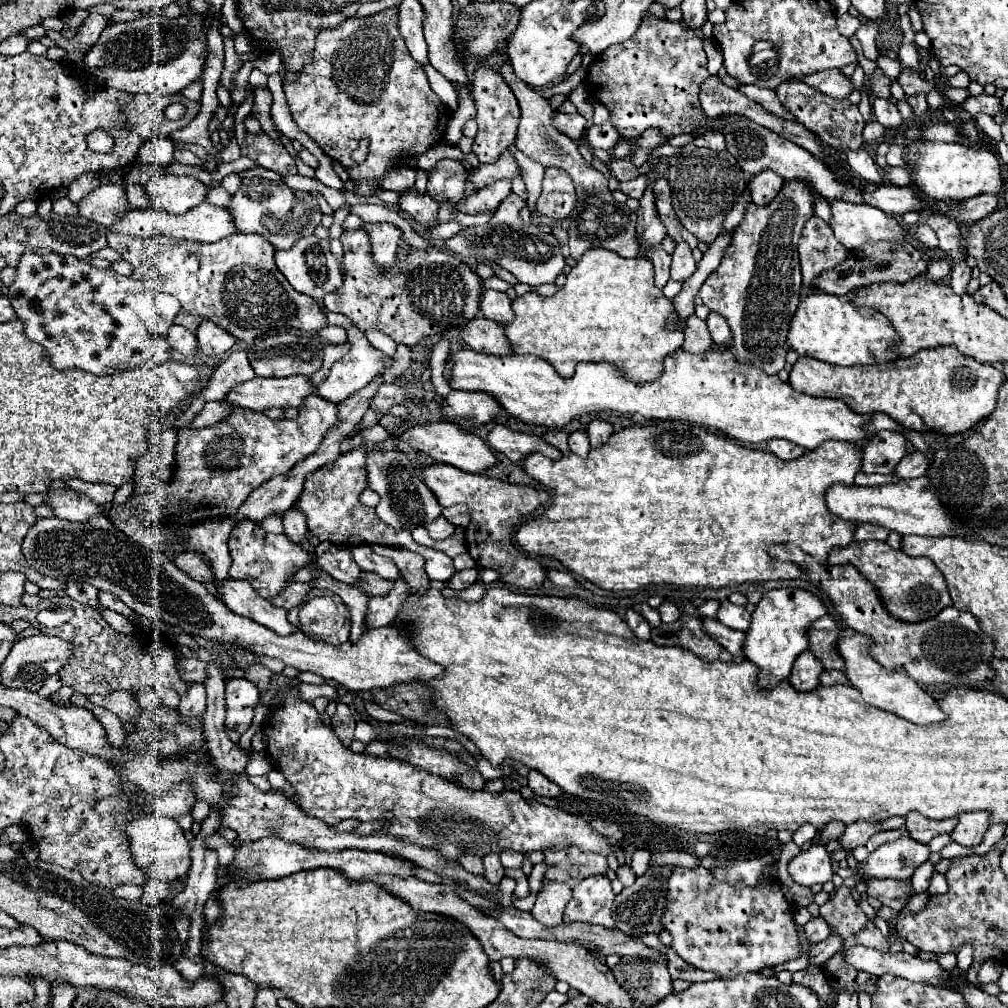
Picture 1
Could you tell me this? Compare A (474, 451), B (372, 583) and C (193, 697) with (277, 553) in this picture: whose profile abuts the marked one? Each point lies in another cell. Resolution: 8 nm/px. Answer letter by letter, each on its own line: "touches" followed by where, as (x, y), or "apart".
A: apart
B: apart
C: apart

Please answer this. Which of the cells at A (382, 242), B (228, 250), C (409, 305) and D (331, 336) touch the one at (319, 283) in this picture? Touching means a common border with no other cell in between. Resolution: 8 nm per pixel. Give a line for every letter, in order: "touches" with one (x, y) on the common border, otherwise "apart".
A: apart
B: touches (290, 283)
C: touches (334, 290)
D: apart

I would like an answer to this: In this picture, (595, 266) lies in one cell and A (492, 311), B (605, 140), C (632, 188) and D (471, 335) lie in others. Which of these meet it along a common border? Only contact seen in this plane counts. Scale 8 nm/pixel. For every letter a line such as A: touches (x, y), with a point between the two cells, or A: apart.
A: touches (513, 315)
B: apart
C: apart
D: touches (508, 340)

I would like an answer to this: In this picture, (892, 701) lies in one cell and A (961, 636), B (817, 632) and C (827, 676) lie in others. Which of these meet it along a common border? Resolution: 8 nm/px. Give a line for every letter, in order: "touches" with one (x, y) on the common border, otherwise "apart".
A: touches (880, 662)
B: touches (840, 652)
C: touches (846, 677)

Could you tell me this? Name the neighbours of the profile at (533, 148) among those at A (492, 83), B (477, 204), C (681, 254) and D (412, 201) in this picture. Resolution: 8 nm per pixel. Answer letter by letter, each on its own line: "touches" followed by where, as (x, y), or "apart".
A: touches (517, 102)
B: apart
C: touches (669, 266)
D: apart

